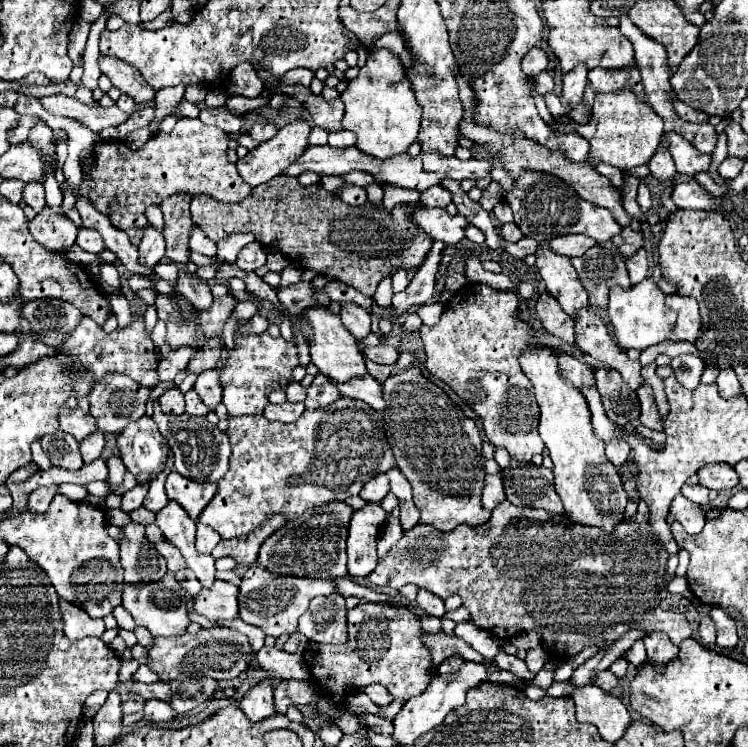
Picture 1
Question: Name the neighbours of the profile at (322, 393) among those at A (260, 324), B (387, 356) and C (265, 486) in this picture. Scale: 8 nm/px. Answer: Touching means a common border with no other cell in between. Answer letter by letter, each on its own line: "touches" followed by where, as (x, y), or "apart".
A: apart
B: apart
C: touches (323, 406)

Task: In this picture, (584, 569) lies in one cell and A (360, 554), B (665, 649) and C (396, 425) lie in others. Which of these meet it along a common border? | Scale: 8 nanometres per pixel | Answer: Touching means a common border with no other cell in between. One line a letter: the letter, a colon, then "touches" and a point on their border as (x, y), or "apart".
A: touches (374, 569)
B: touches (666, 636)
C: touches (457, 526)

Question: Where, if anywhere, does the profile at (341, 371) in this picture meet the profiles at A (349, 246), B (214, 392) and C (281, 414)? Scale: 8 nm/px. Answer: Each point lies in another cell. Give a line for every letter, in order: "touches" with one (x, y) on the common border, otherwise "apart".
A: apart
B: apart
C: apart

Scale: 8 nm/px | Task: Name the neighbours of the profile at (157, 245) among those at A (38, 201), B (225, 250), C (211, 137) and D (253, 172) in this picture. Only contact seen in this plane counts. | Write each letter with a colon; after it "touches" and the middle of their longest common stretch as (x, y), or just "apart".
A: apart
B: apart
C: touches (143, 234)
D: apart

